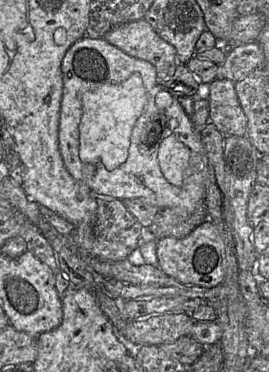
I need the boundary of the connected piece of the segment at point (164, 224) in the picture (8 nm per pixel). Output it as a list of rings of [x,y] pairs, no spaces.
[[[205,203],[194,212],[181,208],[164,208],[158,212],[149,228],[157,240],[165,237],[184,238],[207,219]]]

